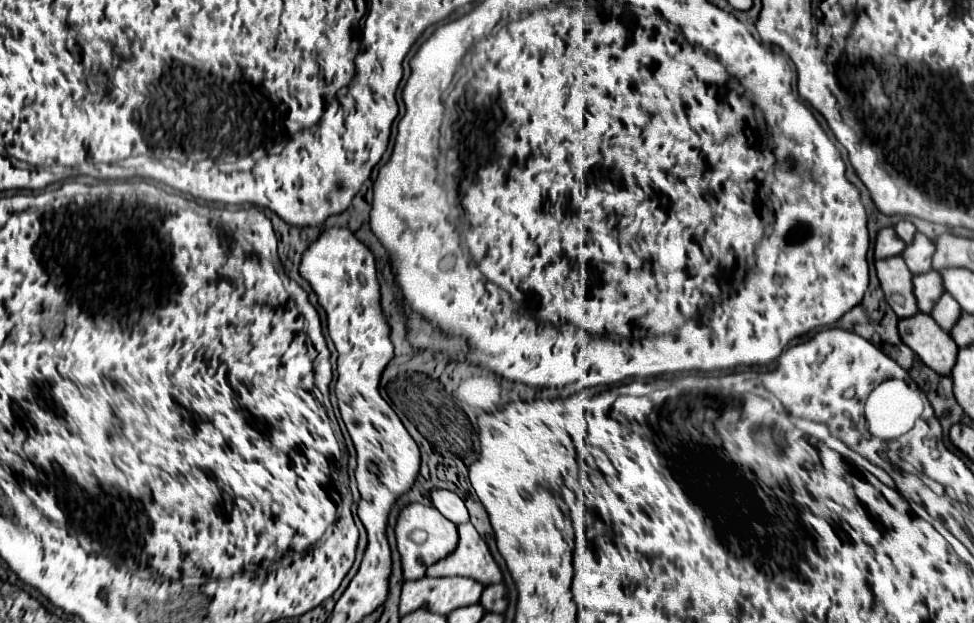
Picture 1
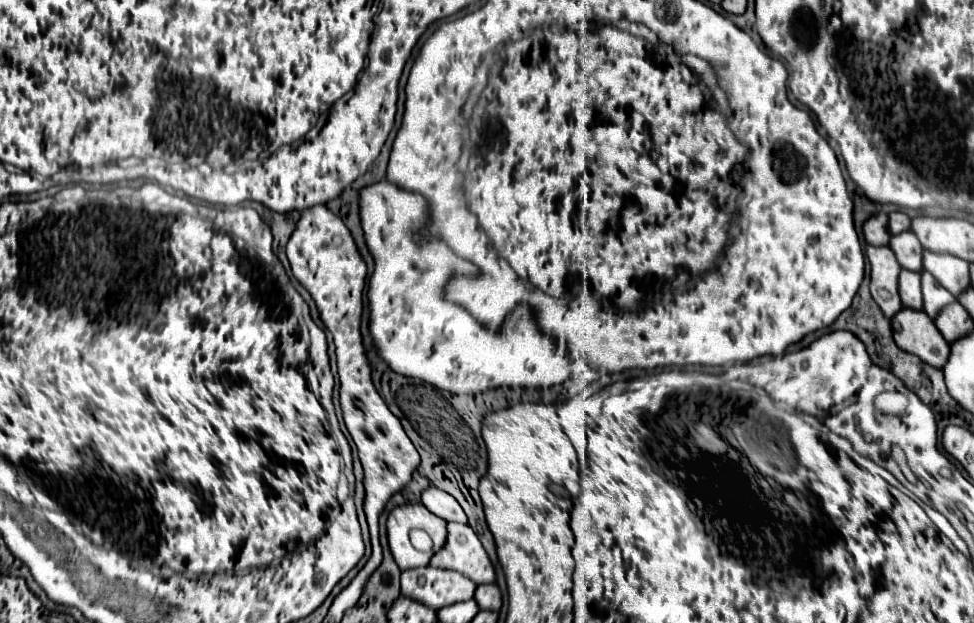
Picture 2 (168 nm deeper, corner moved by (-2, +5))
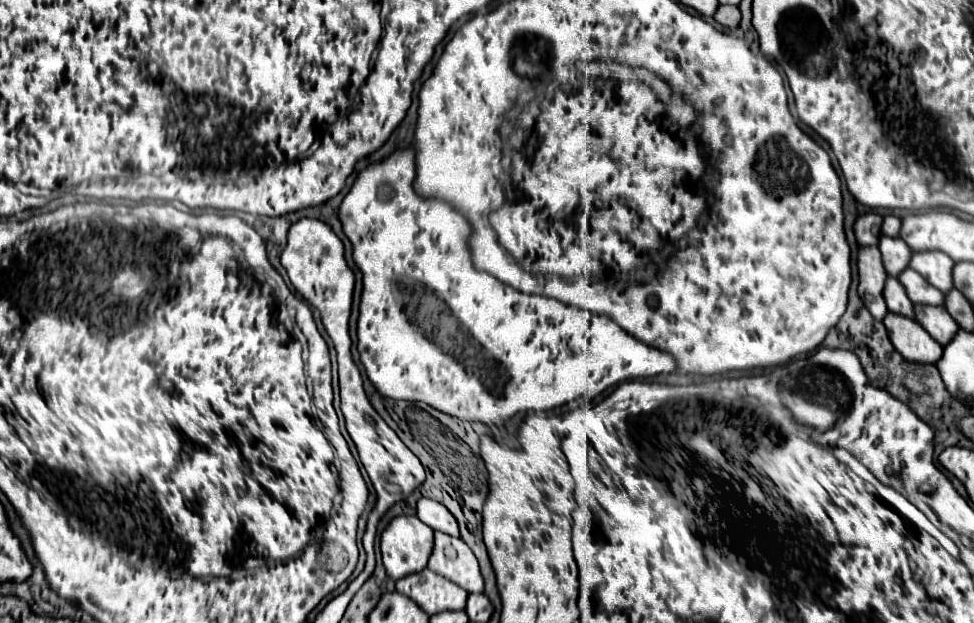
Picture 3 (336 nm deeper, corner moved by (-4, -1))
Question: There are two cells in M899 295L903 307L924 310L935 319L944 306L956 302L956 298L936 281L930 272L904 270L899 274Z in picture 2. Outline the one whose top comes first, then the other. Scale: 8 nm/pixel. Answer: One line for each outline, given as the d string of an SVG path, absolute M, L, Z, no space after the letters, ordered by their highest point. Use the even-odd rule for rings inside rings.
M904 270L899 274L899 295L903 307L912 310L923 309L922 286L920 272Z
M922 270L920 271L920 275L924 313L927 313L929 317L935 319L939 311L943 310L944 306L956 302L956 298L949 293L949 290L941 286L939 281L936 281L935 277L933 277L930 272Z

